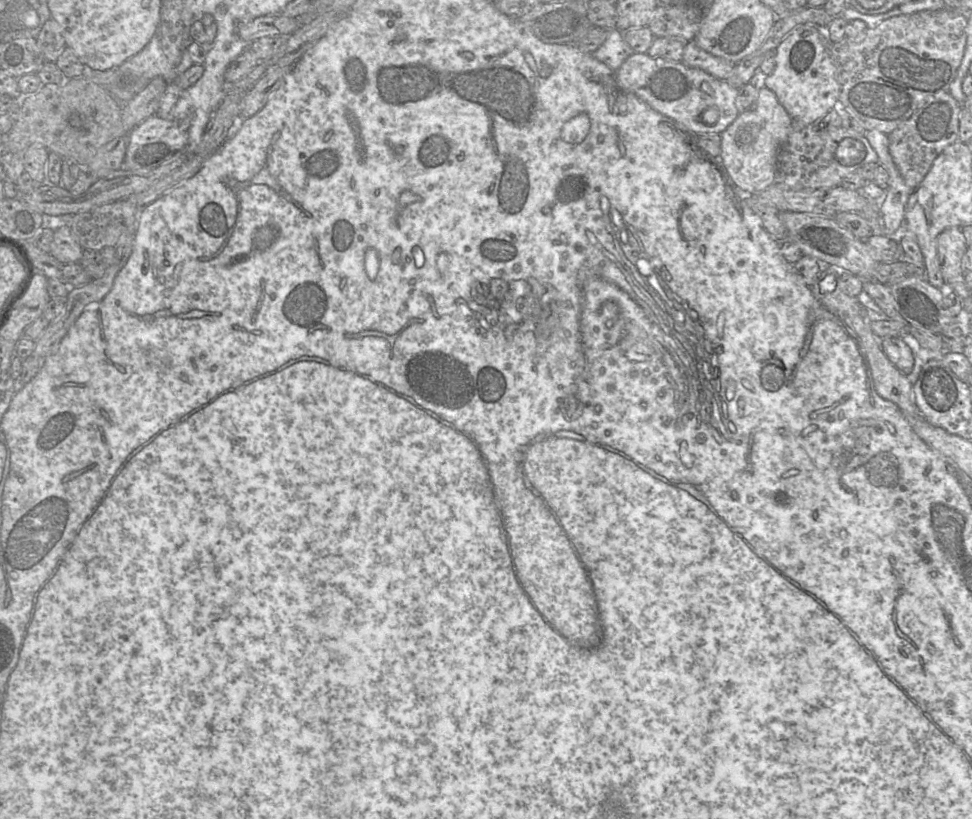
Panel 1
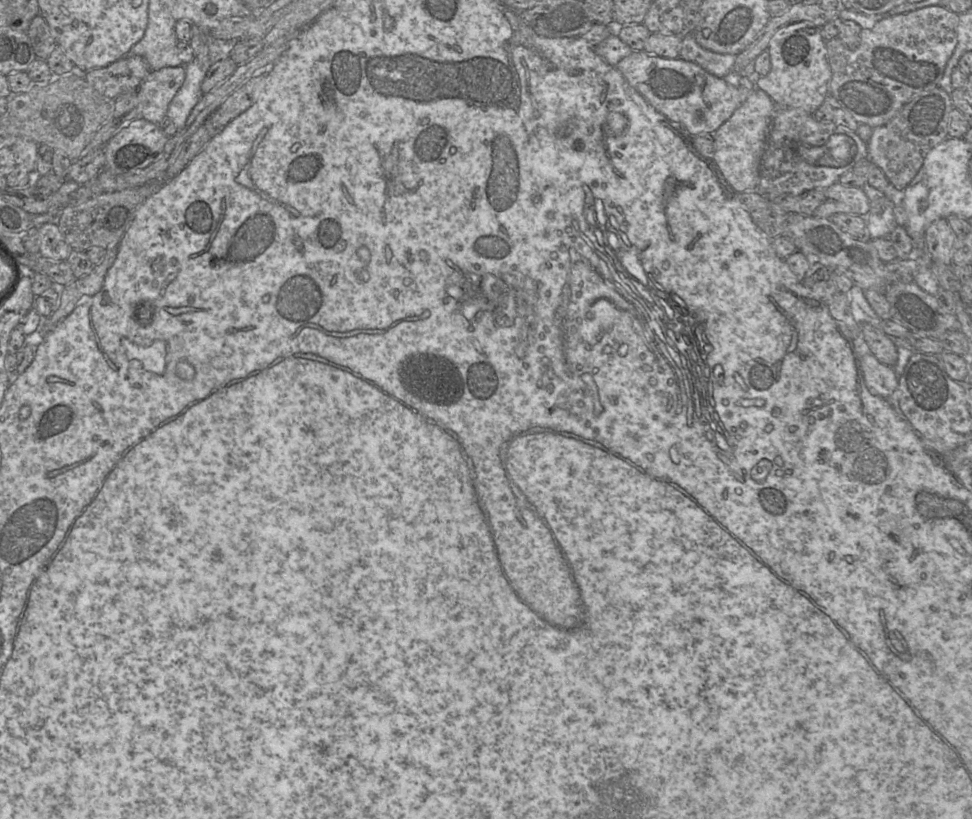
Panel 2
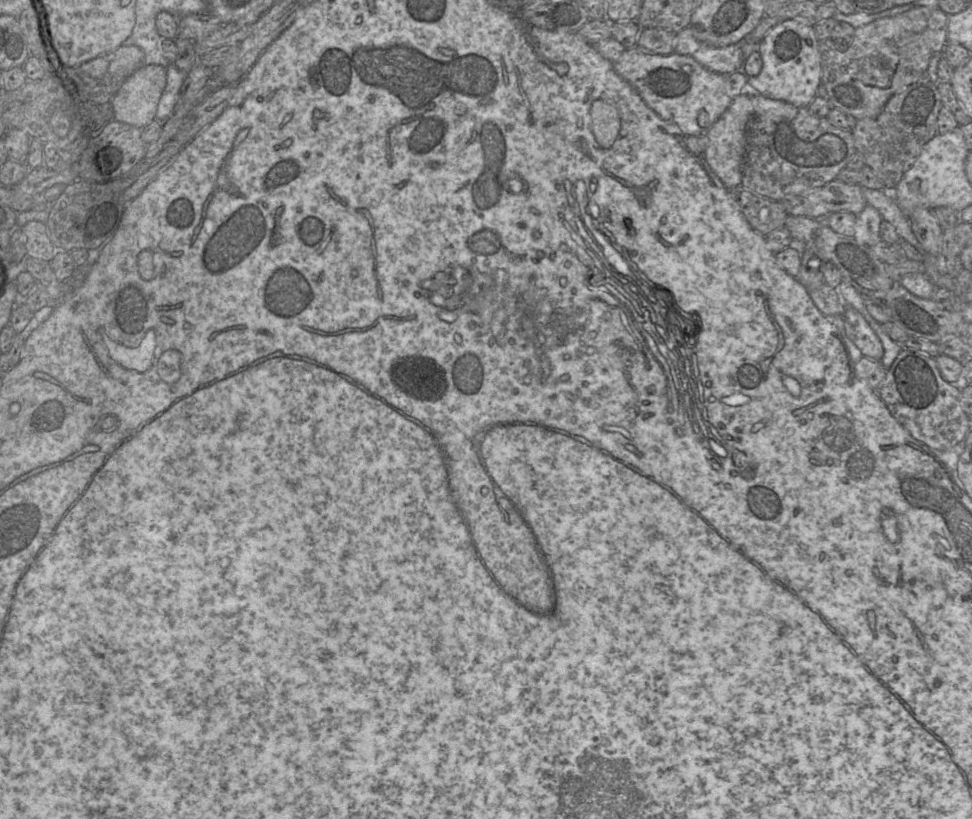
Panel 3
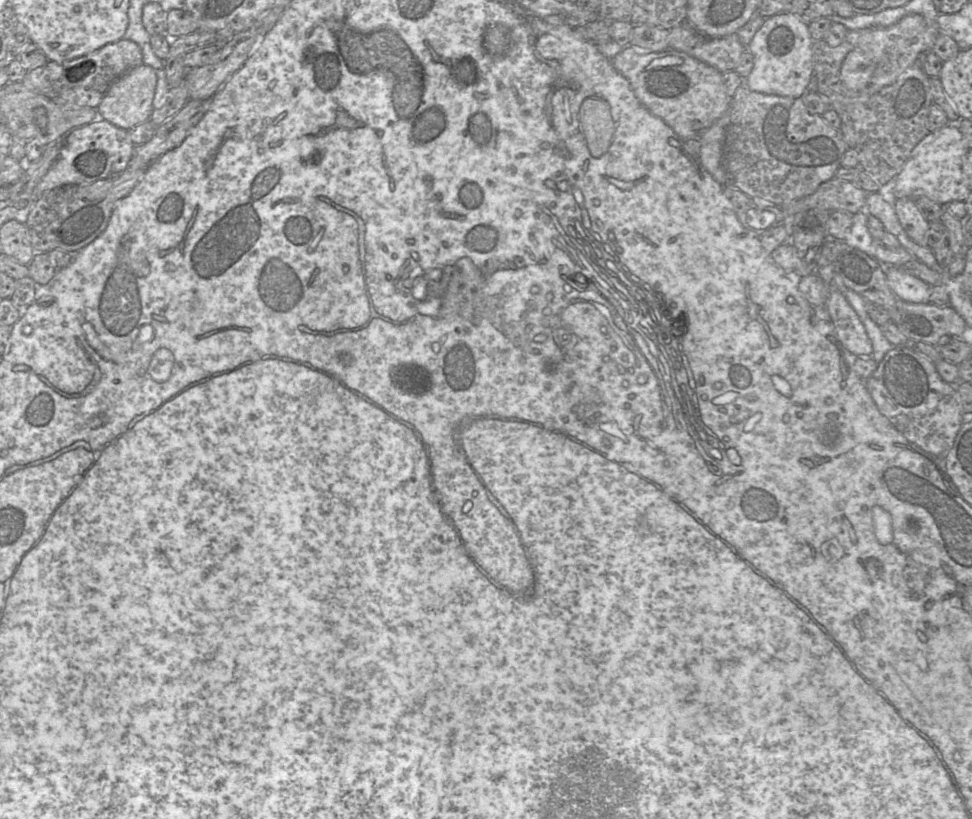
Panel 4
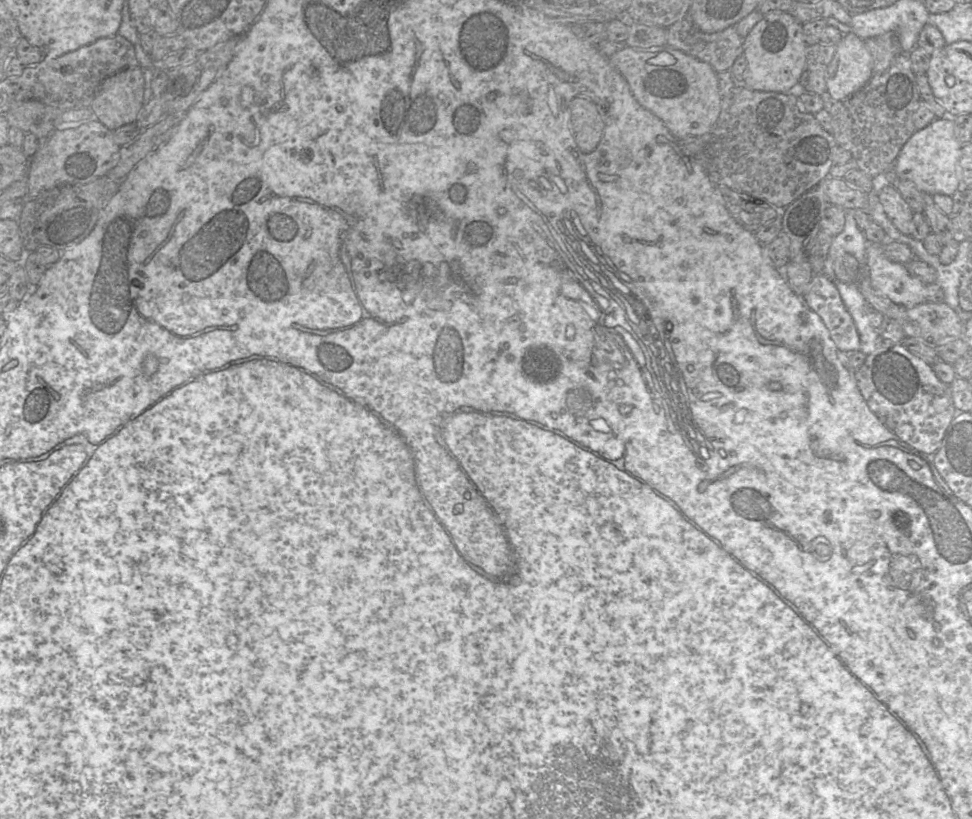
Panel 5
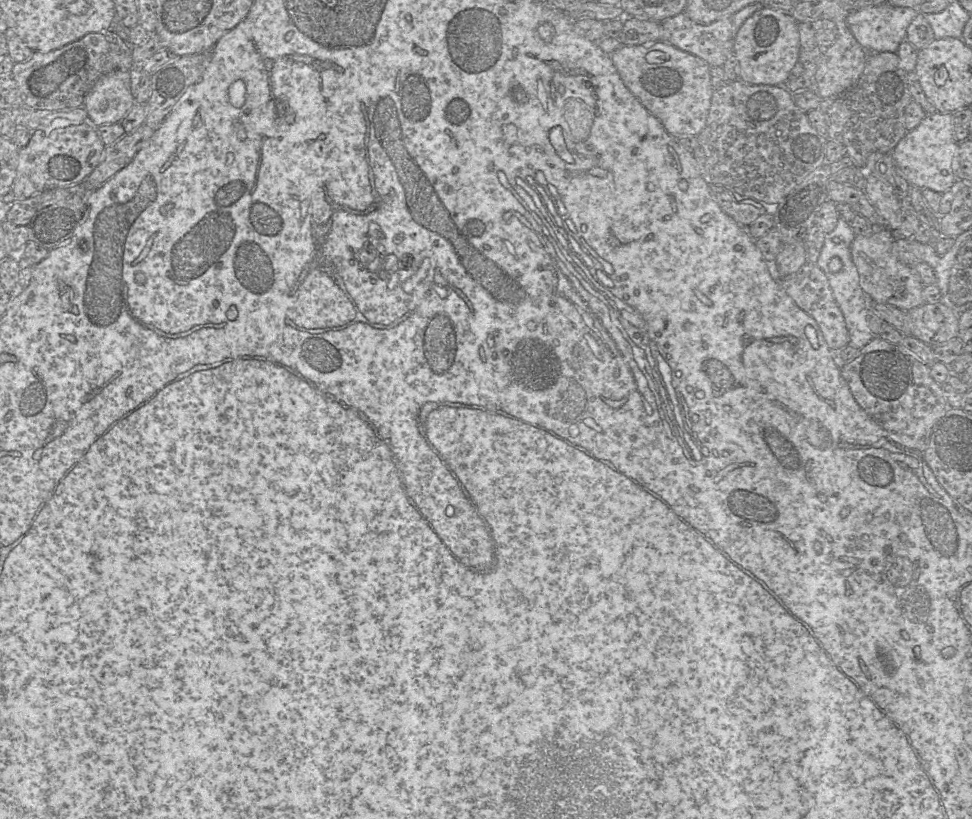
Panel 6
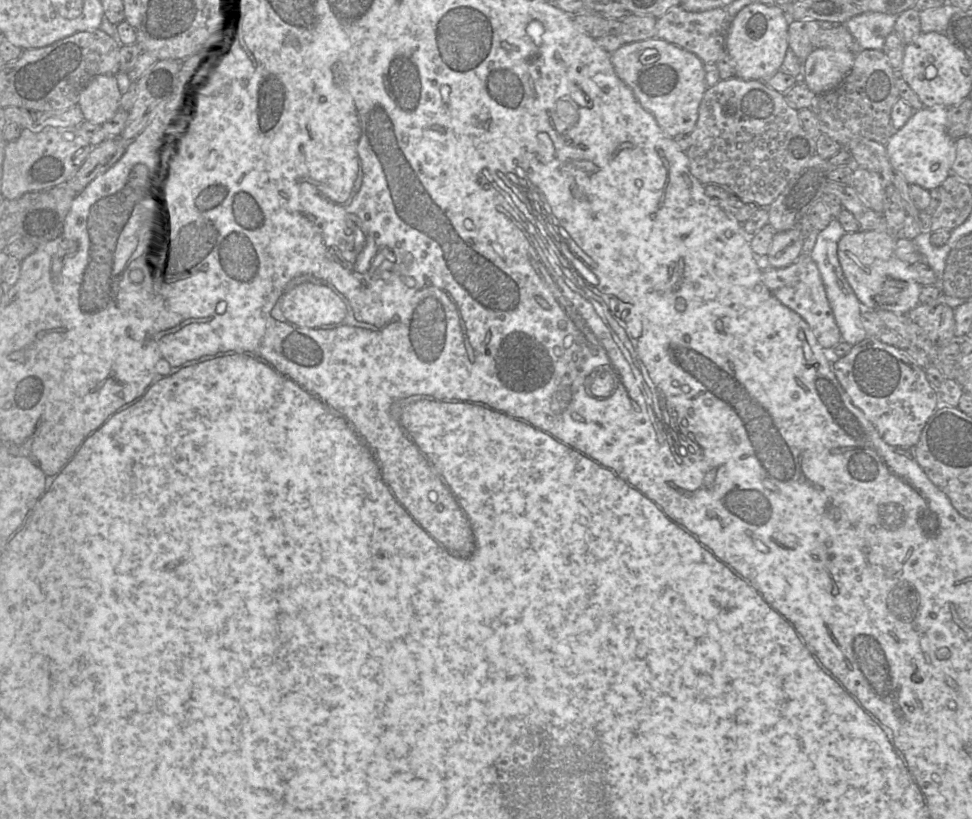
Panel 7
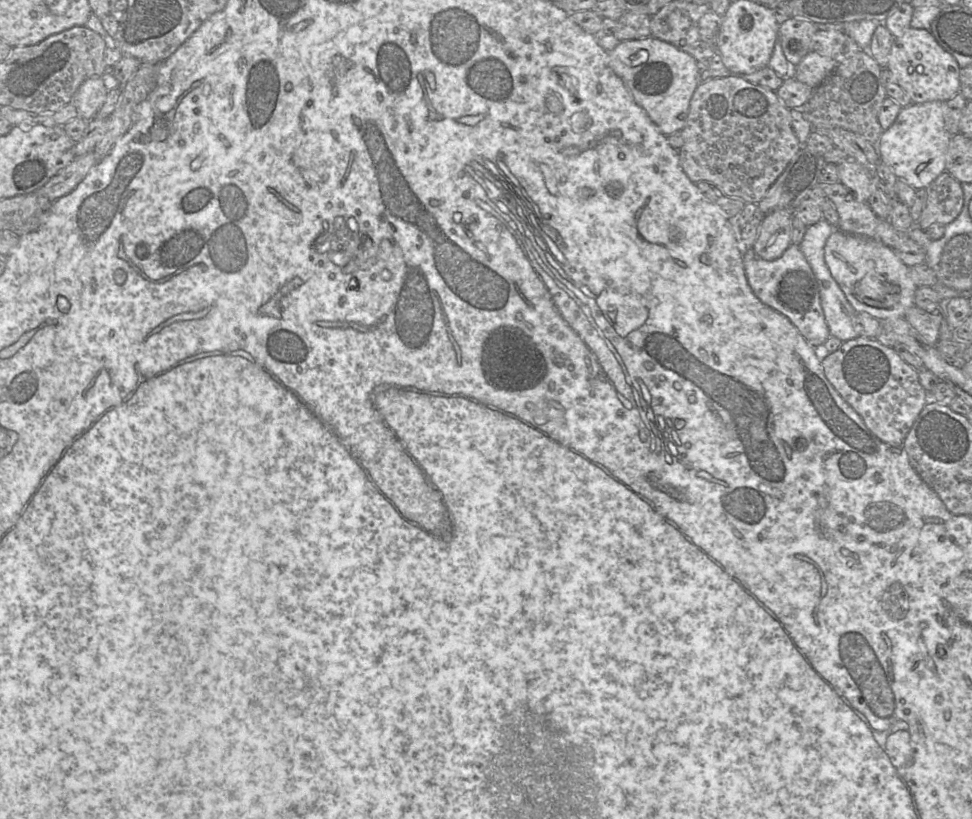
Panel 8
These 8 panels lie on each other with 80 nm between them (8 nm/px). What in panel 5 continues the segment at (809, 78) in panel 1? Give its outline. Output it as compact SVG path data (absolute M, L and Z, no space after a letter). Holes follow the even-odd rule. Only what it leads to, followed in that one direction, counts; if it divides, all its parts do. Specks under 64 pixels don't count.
M773 10L764 14L743 38L742 55L747 60L747 67L742 81L736 84L744 84L756 91L794 93L805 70L806 48L802 23L789 12Z

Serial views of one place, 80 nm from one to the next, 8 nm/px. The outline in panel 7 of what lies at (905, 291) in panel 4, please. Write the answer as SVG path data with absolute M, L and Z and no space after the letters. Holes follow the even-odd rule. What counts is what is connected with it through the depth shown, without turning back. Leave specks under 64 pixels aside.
M846 232L837 243L837 256L847 282L865 308L907 314L920 304L922 286L911 265L896 256L895 243L889 232Z

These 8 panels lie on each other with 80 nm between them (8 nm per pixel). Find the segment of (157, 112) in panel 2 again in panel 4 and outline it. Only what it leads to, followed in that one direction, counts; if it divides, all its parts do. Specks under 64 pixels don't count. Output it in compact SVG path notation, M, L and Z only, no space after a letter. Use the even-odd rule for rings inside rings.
M141 64L118 78L108 89L97 106L100 117L114 126L130 130L149 120L153 111L158 75L151 66Z

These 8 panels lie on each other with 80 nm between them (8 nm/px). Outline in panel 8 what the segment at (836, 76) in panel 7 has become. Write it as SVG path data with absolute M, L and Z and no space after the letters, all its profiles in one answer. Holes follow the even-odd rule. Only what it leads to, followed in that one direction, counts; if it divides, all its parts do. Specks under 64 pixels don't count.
M811 51L796 65L795 79L814 89L834 71L837 65L835 60Z

